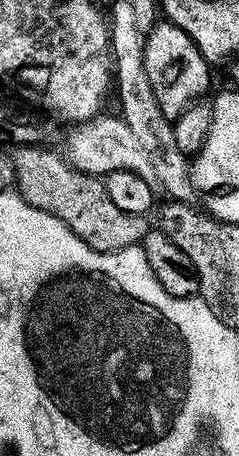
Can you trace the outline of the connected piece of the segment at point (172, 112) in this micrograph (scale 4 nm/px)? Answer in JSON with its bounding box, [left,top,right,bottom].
[144,20,210,121]

